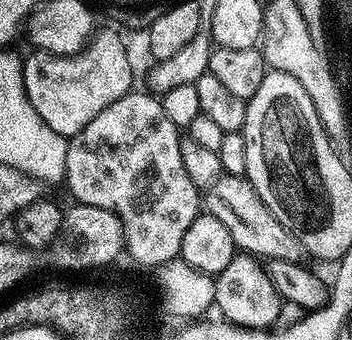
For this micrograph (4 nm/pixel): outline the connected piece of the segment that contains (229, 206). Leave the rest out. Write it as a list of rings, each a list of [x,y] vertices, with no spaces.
[[[224,173],[209,188],[202,190],[201,205],[209,215],[213,215],[213,219],[229,227],[229,235],[233,235],[236,250],[244,254],[272,261],[299,261],[304,256],[297,238],[285,227],[281,227],[281,223],[277,223],[273,211],[265,207],[261,195],[257,195],[253,183],[248,181],[246,176],[238,177],[232,173]]]

